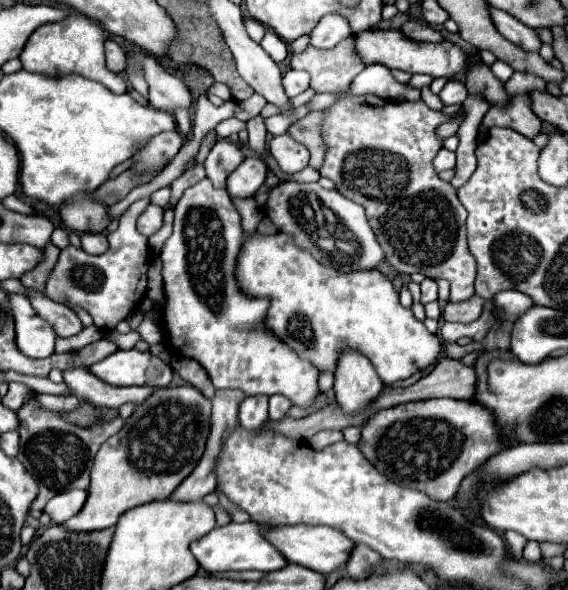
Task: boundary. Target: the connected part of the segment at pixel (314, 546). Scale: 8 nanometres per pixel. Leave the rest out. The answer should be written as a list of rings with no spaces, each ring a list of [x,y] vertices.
[[[276,526],[266,532],[268,540],[284,554],[288,562],[300,564],[304,568],[310,568],[320,574],[330,574],[336,568],[346,566],[346,560],[350,558],[350,552],[354,550],[354,542],[338,532],[336,528],[326,528],[326,526]]]

